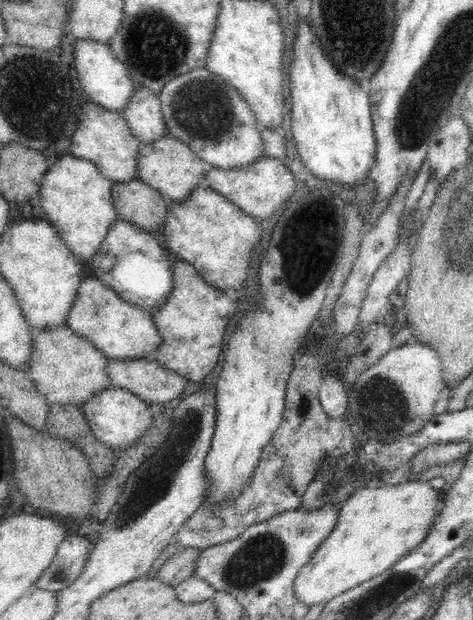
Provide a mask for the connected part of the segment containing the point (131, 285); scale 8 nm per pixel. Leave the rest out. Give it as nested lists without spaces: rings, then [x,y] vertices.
[[[118,218],[103,239],[102,247],[90,260],[94,275],[127,303],[154,311],[170,299],[173,265],[162,239]]]

